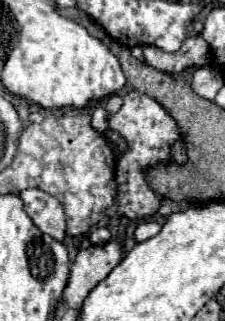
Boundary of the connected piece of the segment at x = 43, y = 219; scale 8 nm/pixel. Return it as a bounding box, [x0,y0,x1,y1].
[20,188,66,242]

